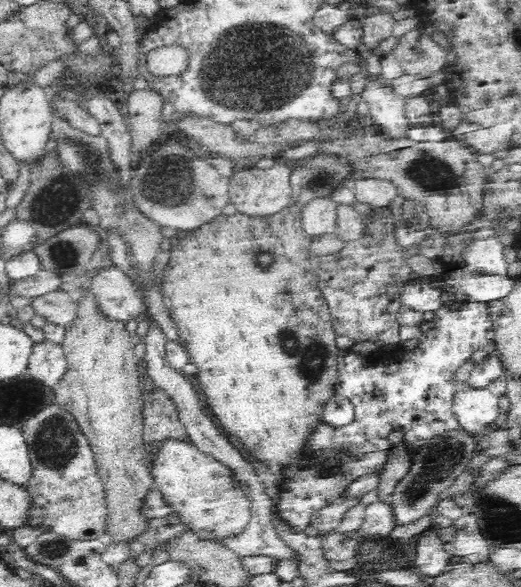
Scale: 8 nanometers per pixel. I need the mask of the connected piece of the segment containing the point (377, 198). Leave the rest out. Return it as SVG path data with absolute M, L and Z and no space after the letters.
M359 178L351 183L351 187L355 199L370 205L372 210L389 207L398 195L397 189L388 181Z

